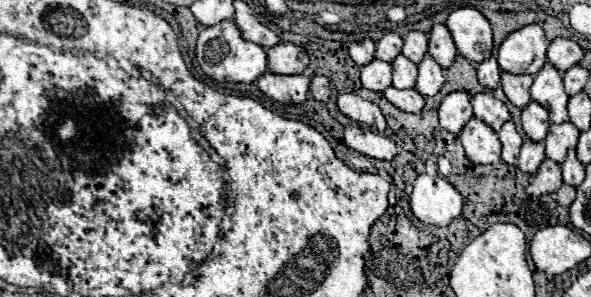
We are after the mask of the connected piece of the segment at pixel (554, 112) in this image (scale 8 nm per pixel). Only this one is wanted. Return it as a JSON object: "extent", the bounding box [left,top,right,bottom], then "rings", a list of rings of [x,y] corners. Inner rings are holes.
{"extent":[530,63,568,123],"rings":[[[544,63],[544,67],[534,75],[534,85],[530,89],[532,99],[538,101],[542,107],[550,111],[550,123],[564,123],[568,121],[568,95],[564,91],[562,73],[556,71],[550,63]]]}

